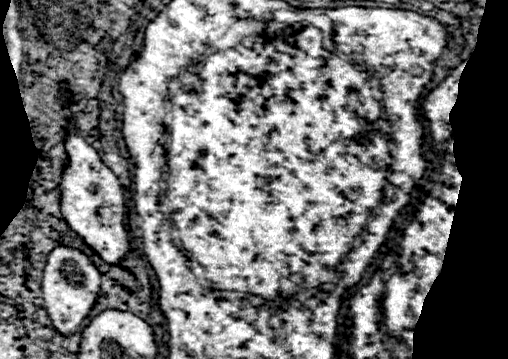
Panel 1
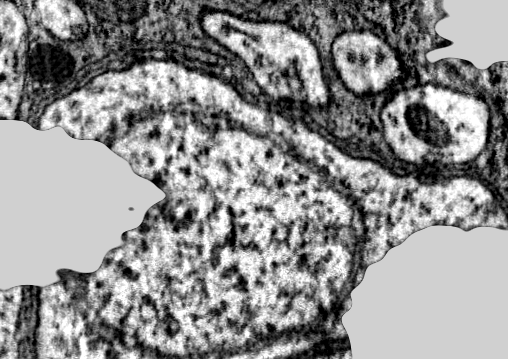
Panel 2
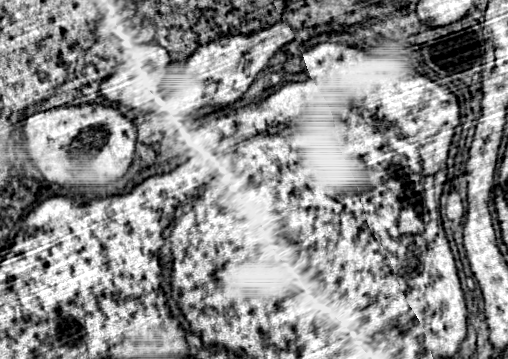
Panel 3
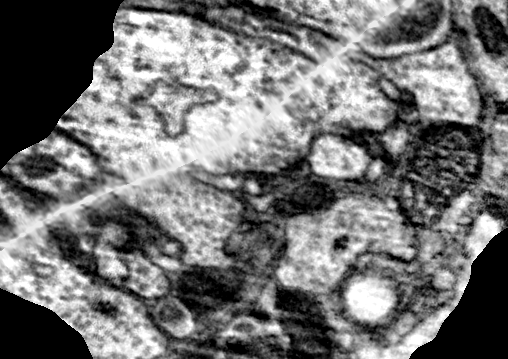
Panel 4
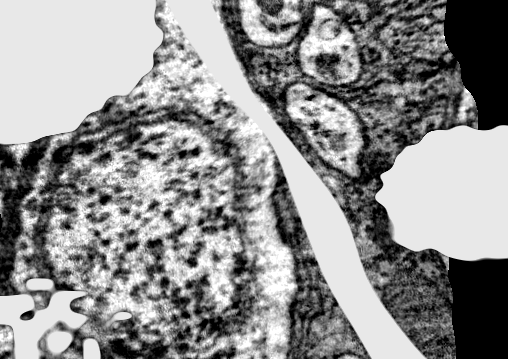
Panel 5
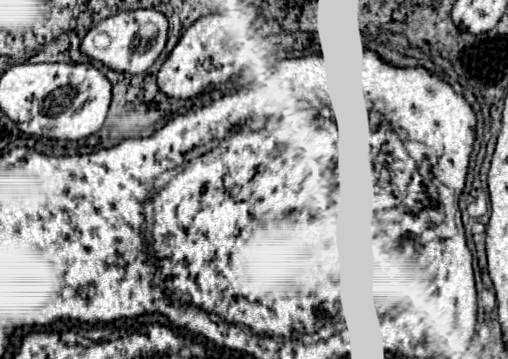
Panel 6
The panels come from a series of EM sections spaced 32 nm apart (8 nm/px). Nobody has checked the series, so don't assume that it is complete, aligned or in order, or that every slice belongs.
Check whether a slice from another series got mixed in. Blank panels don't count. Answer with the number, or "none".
4

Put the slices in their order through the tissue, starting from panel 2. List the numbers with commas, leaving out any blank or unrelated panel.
2, 3, 1, 6, 5

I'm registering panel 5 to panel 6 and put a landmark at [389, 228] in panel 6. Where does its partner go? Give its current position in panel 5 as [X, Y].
[139, 339]

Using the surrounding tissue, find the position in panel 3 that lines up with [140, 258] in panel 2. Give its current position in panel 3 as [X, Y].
[370, 254]

